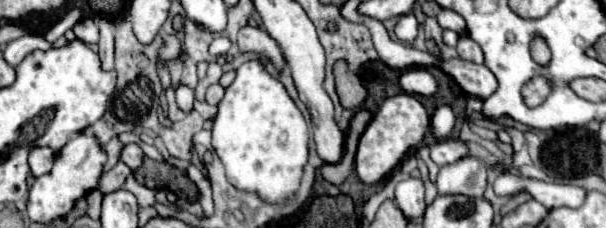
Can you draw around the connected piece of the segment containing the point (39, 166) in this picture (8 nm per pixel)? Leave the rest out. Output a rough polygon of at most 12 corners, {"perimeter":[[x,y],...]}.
{"perimeter":[[32,148],[28,164],[34,176],[50,172],[54,152]]}

